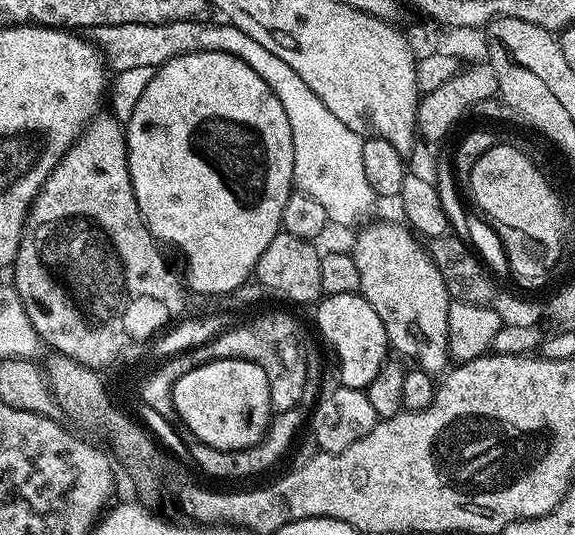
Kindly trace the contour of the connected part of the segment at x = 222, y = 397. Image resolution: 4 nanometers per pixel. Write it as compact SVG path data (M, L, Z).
M226 358L206 363L178 379L171 385L171 392L174 407L180 416L179 424L196 435L202 443L214 448L240 449L260 443L274 414L266 373L262 367L242 359Z

